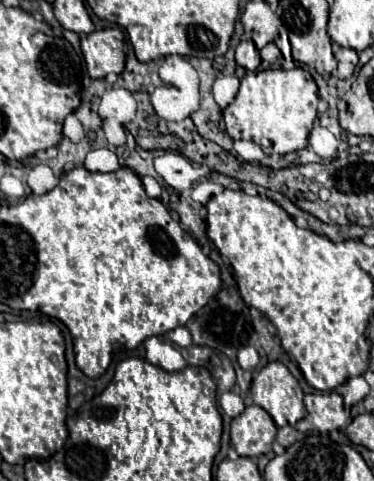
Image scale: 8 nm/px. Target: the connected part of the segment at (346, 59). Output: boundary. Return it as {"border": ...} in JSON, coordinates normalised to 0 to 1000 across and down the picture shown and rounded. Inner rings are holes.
{"border":[[[898,100],[893,108],[898,125],[904,125],[904,162],[941,162],[947,141],[957,133],[957,112],[941,100]]]}

